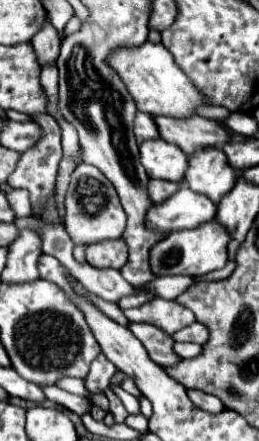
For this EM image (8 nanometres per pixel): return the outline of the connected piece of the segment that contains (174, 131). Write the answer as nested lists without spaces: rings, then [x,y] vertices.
[[[201,116],[187,118],[187,122],[175,122],[175,118],[155,118],[155,124],[159,124],[159,136],[177,144],[187,156],[199,148],[229,140],[229,134],[221,124]]]

